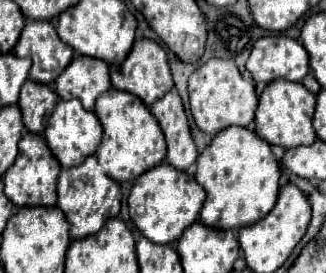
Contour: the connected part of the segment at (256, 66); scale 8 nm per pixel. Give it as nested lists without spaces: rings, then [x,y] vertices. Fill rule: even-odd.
[[[289,36],[259,38],[253,44],[247,70],[251,72],[253,80],[265,84],[277,78],[301,82],[309,74],[309,54],[297,40]]]

